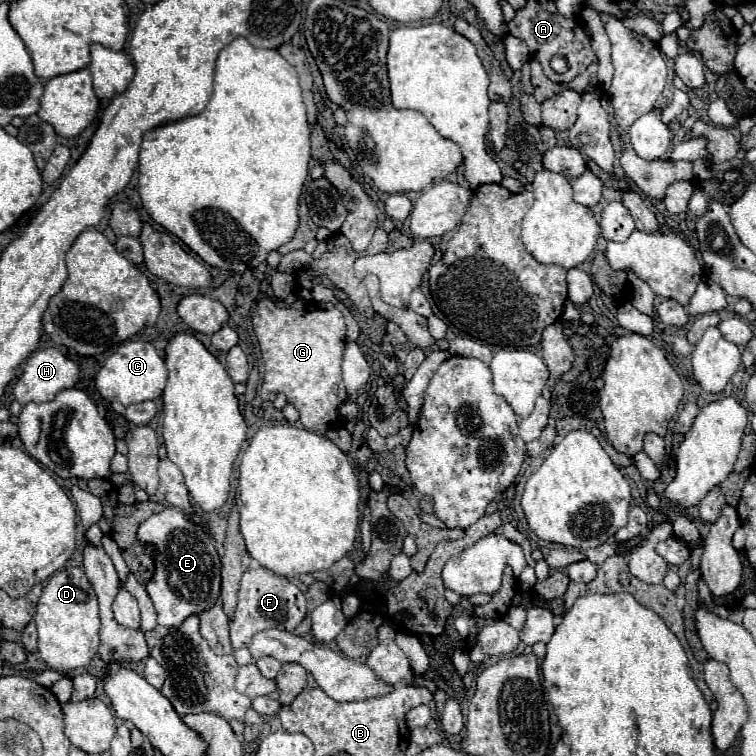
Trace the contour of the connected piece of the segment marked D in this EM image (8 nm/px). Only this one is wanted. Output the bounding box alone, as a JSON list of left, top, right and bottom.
[33,567,99,671]

